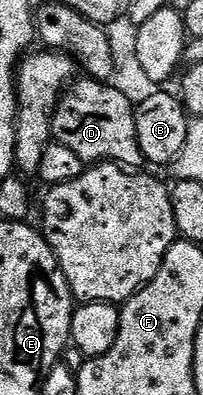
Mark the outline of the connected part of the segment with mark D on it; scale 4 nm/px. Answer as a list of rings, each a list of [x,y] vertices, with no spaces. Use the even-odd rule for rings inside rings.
[[[91,78],[73,79],[60,97],[52,119],[52,138],[55,143],[70,146],[78,158],[86,162],[111,162],[129,170],[139,169],[145,163],[138,146],[136,110],[124,92],[108,82]]]

